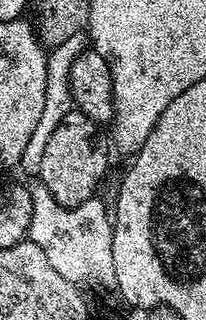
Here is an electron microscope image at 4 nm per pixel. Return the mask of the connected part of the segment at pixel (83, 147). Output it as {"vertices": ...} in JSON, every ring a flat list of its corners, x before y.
{"vertices":[[75,109,66,113,46,144,43,154,39,180,54,199,64,206,82,205,87,199,93,198,108,171,108,151,100,140,101,128,90,117]]}

